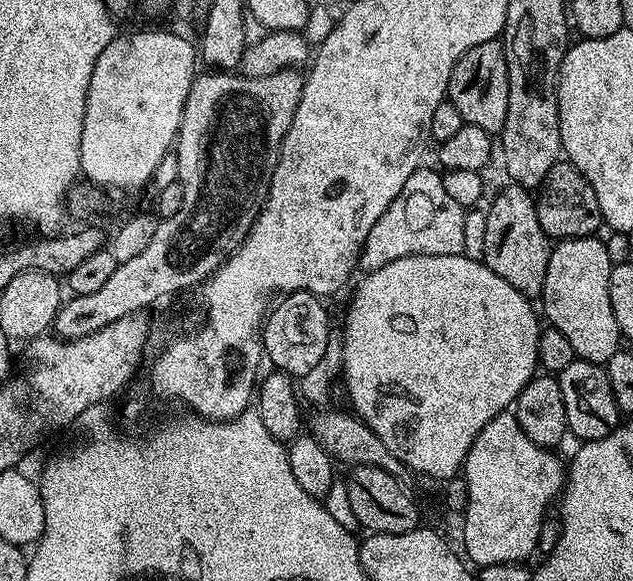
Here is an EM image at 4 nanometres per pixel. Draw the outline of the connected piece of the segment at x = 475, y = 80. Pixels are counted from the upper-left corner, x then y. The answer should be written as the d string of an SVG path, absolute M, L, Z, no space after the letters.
M494 40L475 44L458 60L451 72L447 101L459 108L459 116L463 116L466 124L483 128L490 136L500 135L503 124L507 120L507 92L509 77L507 76L507 60L505 47Z

